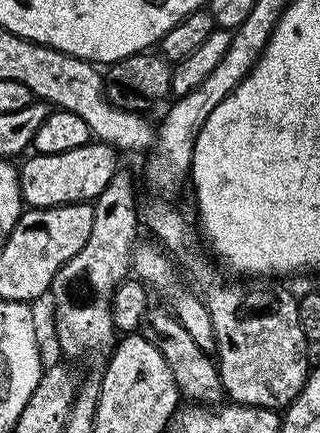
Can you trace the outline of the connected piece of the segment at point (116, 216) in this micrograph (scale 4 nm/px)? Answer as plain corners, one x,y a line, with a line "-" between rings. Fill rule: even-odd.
125,172
114,174
108,188
100,192
92,205
92,236
88,236
88,244
84,244
84,248
80,248
80,252
60,268
60,272
56,272
49,288
49,293
54,294
54,330
58,333
58,346
70,358
90,358
115,345
114,294
131,273
139,241
140,202
134,199
132,175

